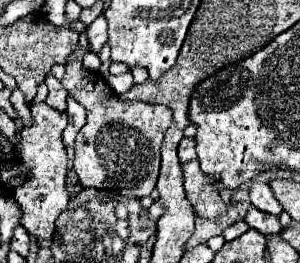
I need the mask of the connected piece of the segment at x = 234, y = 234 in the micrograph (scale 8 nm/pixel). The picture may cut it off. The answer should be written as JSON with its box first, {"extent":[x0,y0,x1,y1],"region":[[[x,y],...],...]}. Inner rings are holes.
{"extent":[223,221,249,241],"region":[[[237,221],[237,223],[233,223],[229,229],[223,231],[223,237],[225,237],[225,241],[233,241],[233,239],[237,239],[239,235],[243,235],[247,229],[249,229],[249,225],[247,225],[245,221]]]}

